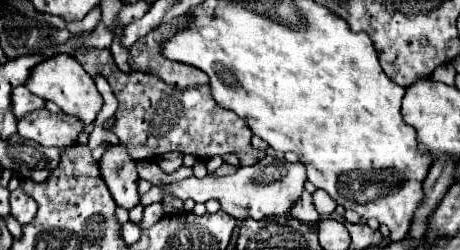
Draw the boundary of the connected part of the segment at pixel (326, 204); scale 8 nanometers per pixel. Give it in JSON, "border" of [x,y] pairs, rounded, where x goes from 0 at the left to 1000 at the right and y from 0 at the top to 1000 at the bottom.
{"border":[[[687,760],[683,768],[683,824],[691,832],[691,848],[704,864],[704,856],[722,856],[726,832],[730,832],[730,808],[717,800],[717,784],[700,760]]]}

